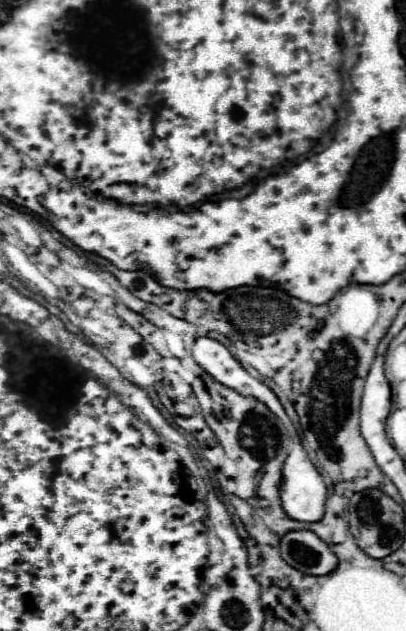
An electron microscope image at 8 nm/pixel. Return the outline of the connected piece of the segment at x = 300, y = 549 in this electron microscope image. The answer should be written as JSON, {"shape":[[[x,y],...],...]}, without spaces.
{"shape":[[[289,531],[281,537],[281,557],[285,563],[289,563],[293,569],[305,573],[305,575],[327,575],[337,569],[339,559],[333,553],[333,549],[321,541],[313,531]]]}

